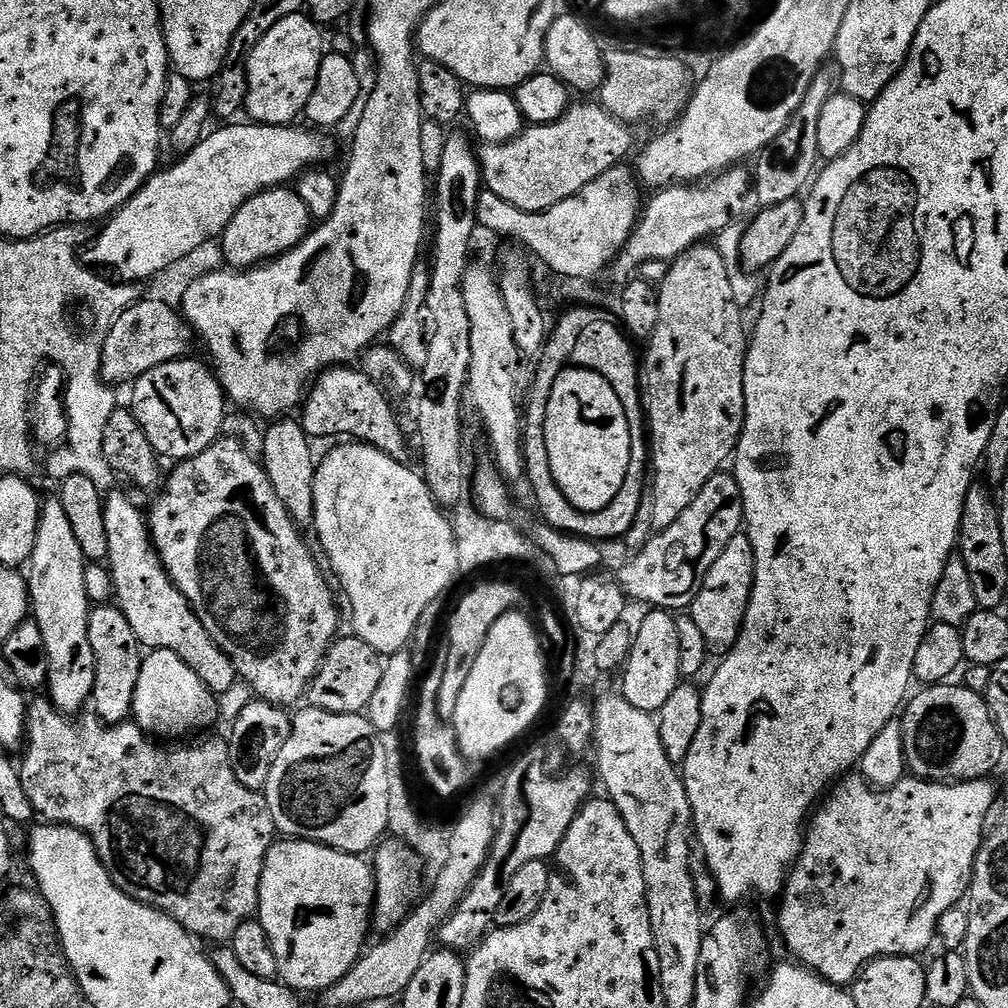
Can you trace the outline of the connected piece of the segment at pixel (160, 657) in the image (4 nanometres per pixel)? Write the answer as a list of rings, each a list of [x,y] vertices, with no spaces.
[[[153,648],[143,657],[132,710],[135,723],[157,737],[180,736],[176,738],[188,738],[191,737],[188,736],[191,732],[200,732],[203,728],[208,728],[212,723],[221,719],[217,693],[208,689],[208,683],[200,677],[199,673],[179,653],[165,648]]]

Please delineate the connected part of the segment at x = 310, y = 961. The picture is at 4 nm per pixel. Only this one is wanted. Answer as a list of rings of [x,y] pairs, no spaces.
[[[308,838],[312,840],[283,840],[277,839],[273,843],[272,848],[268,851],[268,858],[264,863],[262,872],[262,882],[260,883],[260,907],[258,909],[259,921],[267,921],[268,932],[273,932],[280,939],[283,946],[286,960],[282,963],[283,975],[288,975],[287,981],[298,990],[306,988],[310,992],[327,990],[336,985],[341,978],[346,975],[352,965],[364,955],[366,951],[366,943],[364,939],[368,936],[368,927],[371,929],[374,924],[374,909],[377,905],[376,898],[376,874],[371,863],[364,861],[363,855],[355,852],[343,852],[341,848],[333,848],[331,844],[325,844],[316,838]]]

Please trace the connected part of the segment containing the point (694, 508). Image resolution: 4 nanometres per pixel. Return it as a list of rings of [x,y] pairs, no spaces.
[[[721,470],[702,486],[698,498],[682,510],[682,518],[642,544],[637,556],[620,572],[618,583],[633,601],[645,600],[660,610],[687,609],[718,562],[718,554],[745,527],[744,495],[731,471]]]

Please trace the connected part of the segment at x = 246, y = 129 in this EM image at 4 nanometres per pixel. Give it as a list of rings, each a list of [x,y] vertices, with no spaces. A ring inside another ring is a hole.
[[[229,123],[222,128],[209,131],[197,148],[183,153],[177,164],[169,168],[161,167],[151,176],[118,211],[107,217],[103,225],[104,233],[89,250],[87,259],[93,265],[113,268],[128,280],[148,280],[159,272],[167,270],[171,264],[187,258],[196,252],[207,240],[223,237],[228,223],[238,214],[241,206],[251,196],[256,196],[265,188],[275,188],[289,183],[288,179],[299,177],[309,166],[319,163],[332,150],[331,142],[320,130],[298,128],[296,124],[238,124]],[[160,184],[164,184],[164,201],[160,204]]]

